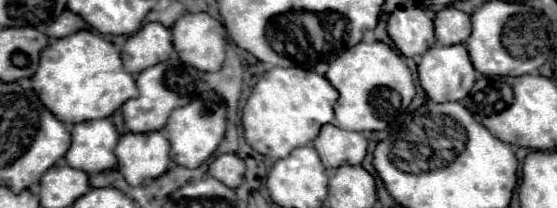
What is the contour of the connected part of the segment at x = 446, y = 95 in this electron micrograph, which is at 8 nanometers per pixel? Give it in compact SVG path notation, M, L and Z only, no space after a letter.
M434 45L430 47L430 51L422 55L422 61L418 63L418 77L430 101L446 103L446 101L460 101L470 93L476 81L476 71L470 63L470 57L464 45L450 45L450 47Z

